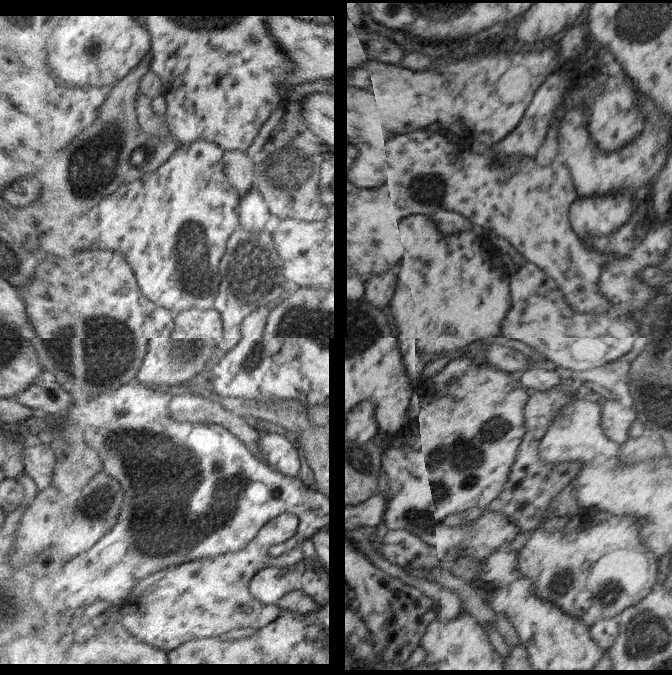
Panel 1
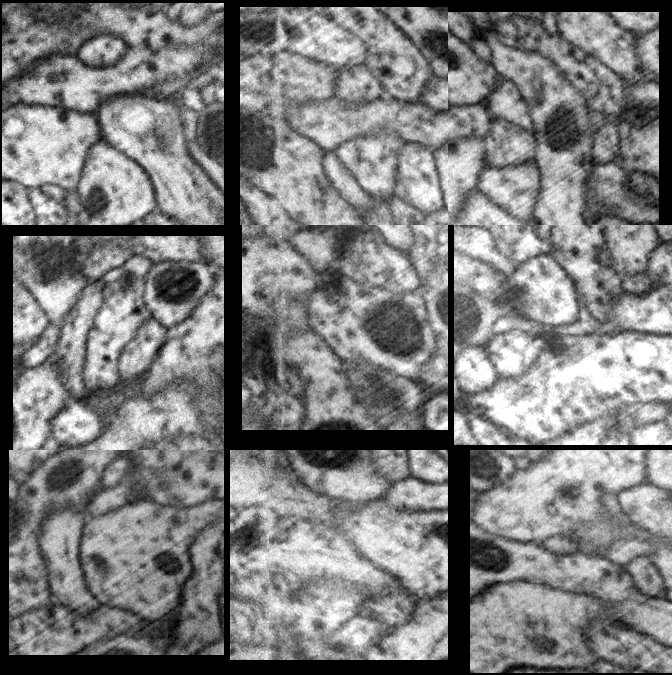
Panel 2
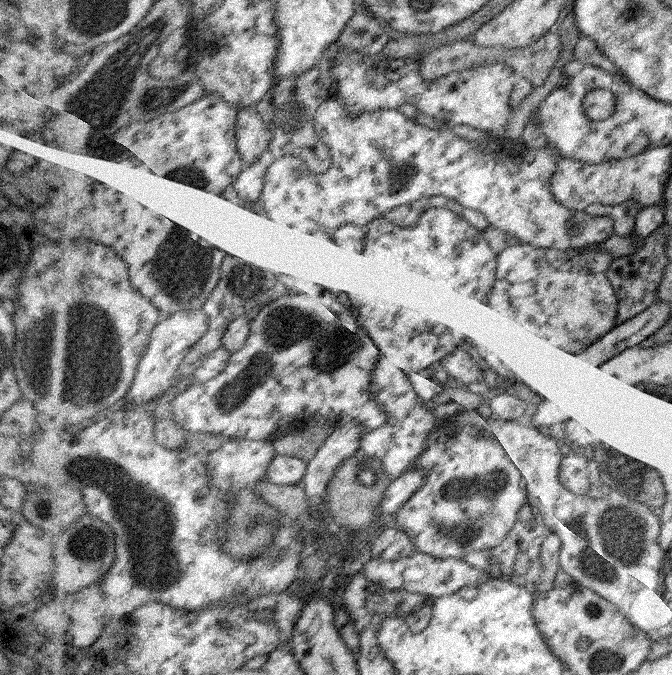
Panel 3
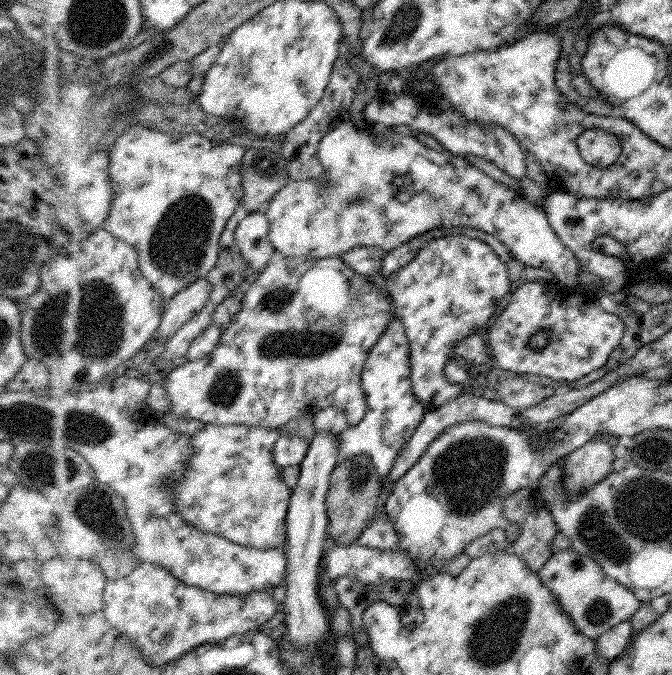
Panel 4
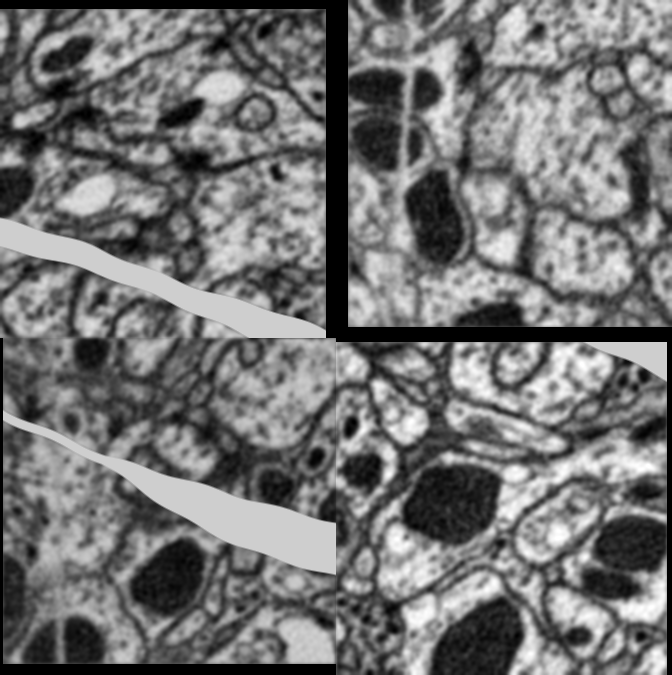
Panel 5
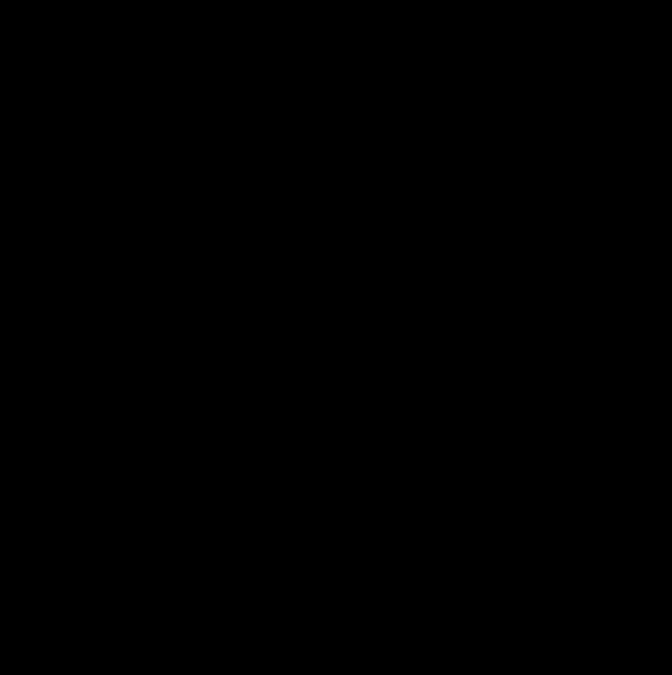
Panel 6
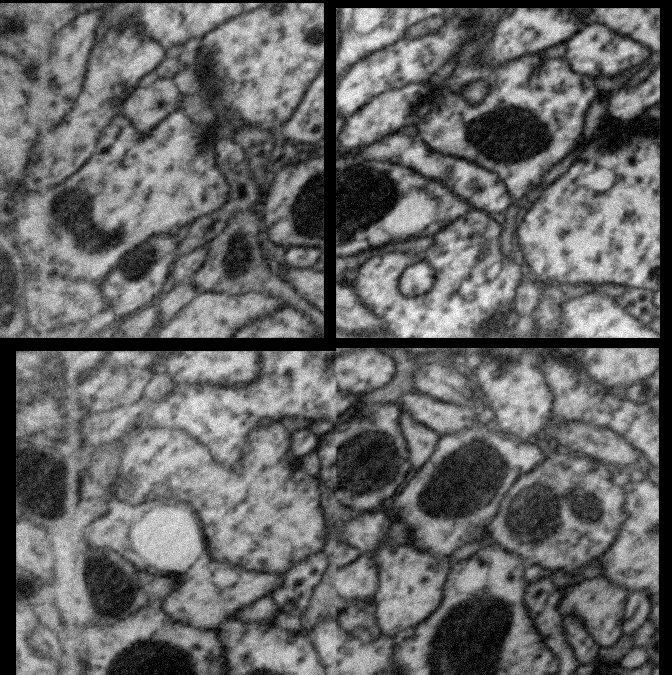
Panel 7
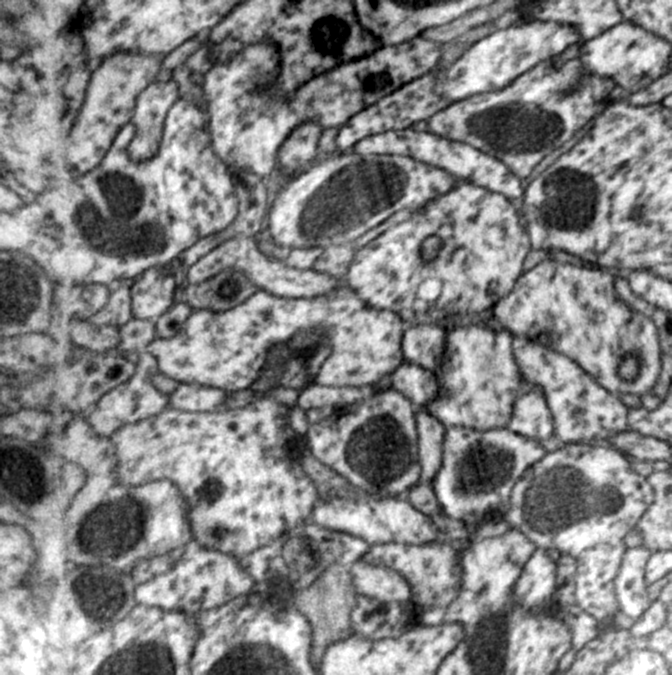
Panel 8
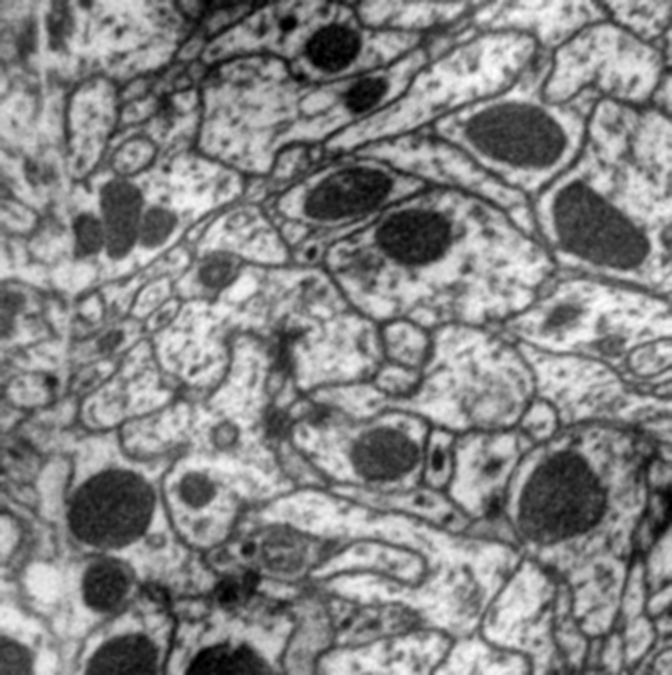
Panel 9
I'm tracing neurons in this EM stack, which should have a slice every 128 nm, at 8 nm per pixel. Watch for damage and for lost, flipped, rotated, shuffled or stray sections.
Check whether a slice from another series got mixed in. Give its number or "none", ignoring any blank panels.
2

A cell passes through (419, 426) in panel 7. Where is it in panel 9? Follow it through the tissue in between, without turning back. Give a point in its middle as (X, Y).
(439, 466)

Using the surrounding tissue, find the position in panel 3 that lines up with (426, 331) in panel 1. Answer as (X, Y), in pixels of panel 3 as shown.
(404, 344)

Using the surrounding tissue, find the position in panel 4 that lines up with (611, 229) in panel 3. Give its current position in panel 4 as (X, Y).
(623, 265)

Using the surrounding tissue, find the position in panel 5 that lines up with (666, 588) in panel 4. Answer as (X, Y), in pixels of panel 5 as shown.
(646, 614)

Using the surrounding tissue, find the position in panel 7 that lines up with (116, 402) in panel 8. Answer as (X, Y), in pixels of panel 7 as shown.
(129, 414)

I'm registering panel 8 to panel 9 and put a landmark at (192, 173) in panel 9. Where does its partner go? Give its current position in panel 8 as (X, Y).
(190, 180)

